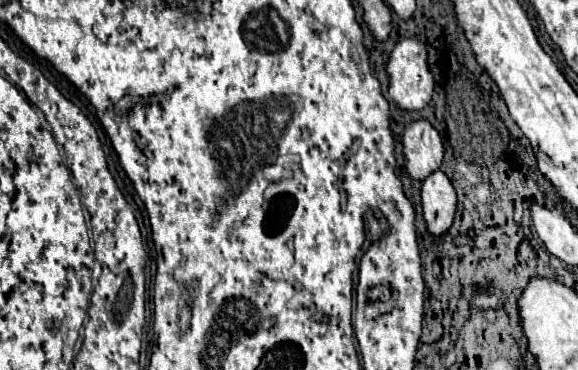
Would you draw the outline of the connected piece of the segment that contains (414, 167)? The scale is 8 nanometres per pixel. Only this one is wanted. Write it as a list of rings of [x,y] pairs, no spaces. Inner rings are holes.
[[[418,119],[406,125],[402,145],[406,155],[406,169],[414,179],[426,179],[442,165],[442,137],[428,119]]]

